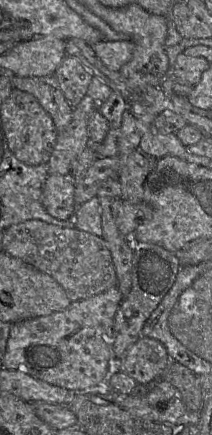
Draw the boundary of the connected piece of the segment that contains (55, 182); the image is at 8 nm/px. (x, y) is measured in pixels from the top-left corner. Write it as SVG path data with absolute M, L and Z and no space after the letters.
M49 174L45 180L42 204L52 217L68 220L78 208L75 202L76 183L69 175Z

